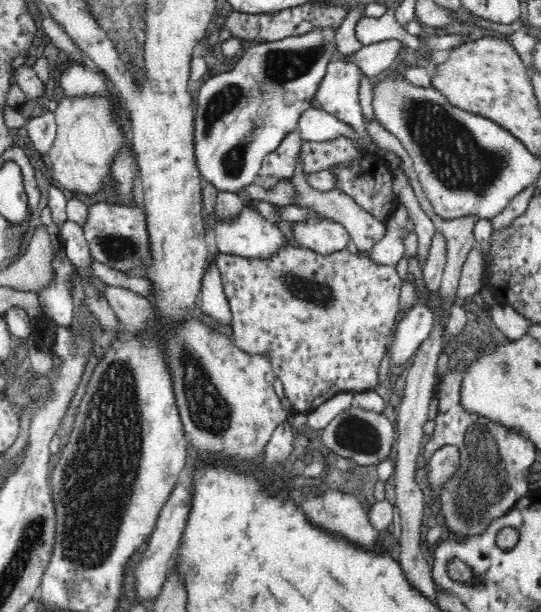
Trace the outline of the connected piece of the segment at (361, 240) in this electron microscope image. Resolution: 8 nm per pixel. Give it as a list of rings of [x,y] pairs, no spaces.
[[[296,157],[294,162],[295,170],[293,177],[290,179],[297,191],[297,202],[295,204],[301,205],[302,207],[313,207],[316,211],[319,211],[323,217],[337,224],[342,224],[360,252],[366,252],[368,249],[372,249],[372,246],[376,245],[376,243],[384,237],[384,233],[386,233],[385,222],[376,219],[371,213],[362,209],[352,196],[346,195],[338,189],[327,192],[314,189],[307,182],[305,175],[302,174],[302,161],[303,157],[302,159]]]

